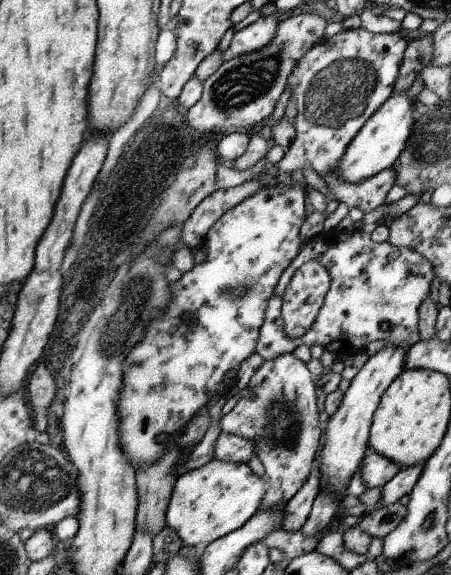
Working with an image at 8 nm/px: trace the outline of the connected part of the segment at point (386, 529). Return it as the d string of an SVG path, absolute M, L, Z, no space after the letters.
M398 502L380 508L374 507L362 516L357 526L370 537L384 540L388 533L392 533L402 523L406 513L407 507Z

